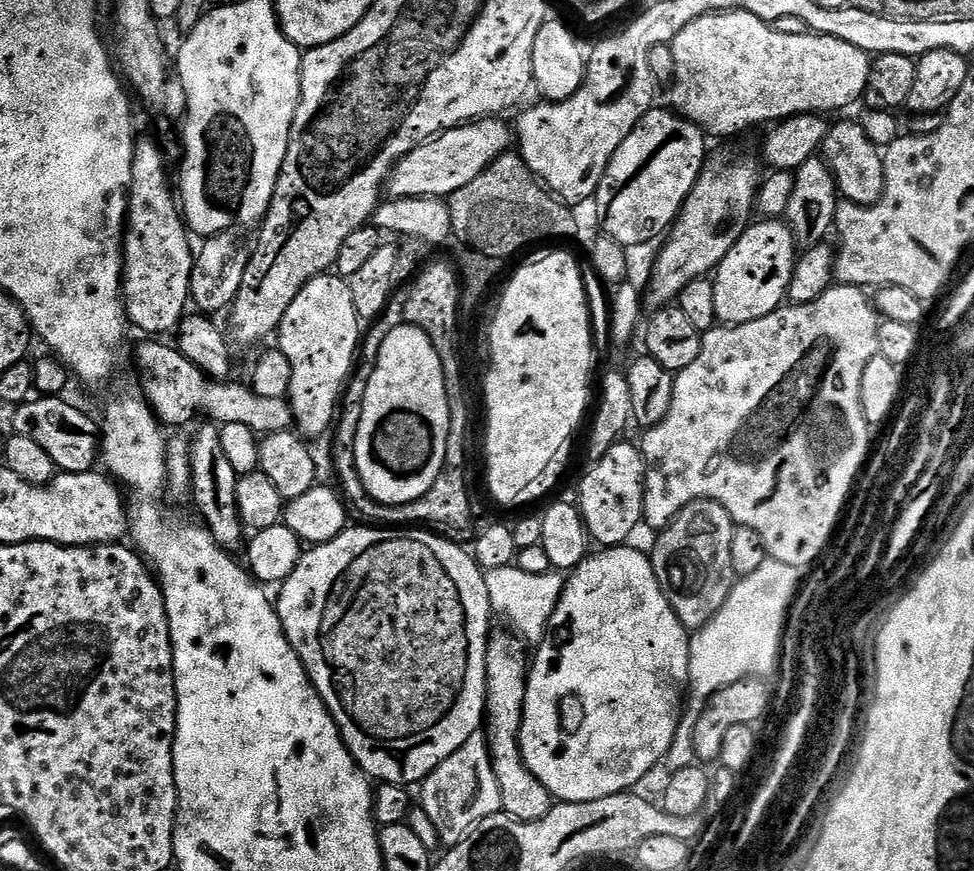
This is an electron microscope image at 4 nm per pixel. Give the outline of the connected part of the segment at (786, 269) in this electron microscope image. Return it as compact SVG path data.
M783 219L749 223L736 245L722 258L714 273L714 310L721 325L731 326L766 318L785 303L792 271L798 259L798 245L792 229Z

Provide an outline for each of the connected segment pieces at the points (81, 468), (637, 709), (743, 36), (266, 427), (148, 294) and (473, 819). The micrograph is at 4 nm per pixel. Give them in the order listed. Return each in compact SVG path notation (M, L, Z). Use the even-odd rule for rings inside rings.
M40 396L19 405L12 416L15 435L30 438L56 463L60 472L91 472L97 467L100 456L98 424L80 408L67 404L60 396Z
M632 547L605 548L596 550L596 553L593 551L585 556L576 568L567 573L564 589L558 598L558 606L548 623L548 631L544 633L544 639L534 648L534 659L530 664L528 689L524 699L524 717L520 723L520 753L530 774L534 774L534 778L538 778L538 782L542 782L542 786L546 786L546 790L550 790L550 794L557 801L565 804L594 802L598 798L610 798L619 792L635 789L636 783L646 778L646 774L650 774L650 770L654 770L654 766L658 766L664 755L672 749L676 737L678 727L676 711L680 708L680 699L686 696L688 686L690 636L663 597L652 569L651 559Z
M709 12L690 22L671 42L676 78L670 85L671 107L680 116L698 125L709 137L732 136L759 124L789 120L791 116L810 116L840 112L851 104L859 105L870 78L873 57L842 42L813 34L782 34L769 21L749 12Z
M148 338L136 348L136 368L144 383L143 399L156 413L161 425L188 424L195 416L206 415L217 425L241 424L261 437L276 436L280 432L293 431L292 406L285 398L262 398L247 383L232 384L209 380L194 362L180 353L179 347L159 344L159 339Z
M141 139L136 146L134 162L132 163L132 186L128 190L128 219L126 221L126 231L124 233L124 271L122 273L122 299L124 302L124 311L128 318L128 323L133 329L141 328L144 334L160 334L156 332L175 333L180 327L181 320L184 319L190 308L189 292L191 290L191 272L194 259L194 246L188 241L190 237L189 229L186 227L186 221L178 207L177 197L168 189L168 168L164 165L164 156L160 153L160 148L152 140Z
M475 732L466 738L466 742L462 742L462 746L458 746L458 750L446 758L446 762L442 762L422 781L420 790L419 807L424 808L430 816L430 822L434 822L434 830L438 830L440 843L444 846L457 844L478 822L501 811L502 794L494 778L485 733Z

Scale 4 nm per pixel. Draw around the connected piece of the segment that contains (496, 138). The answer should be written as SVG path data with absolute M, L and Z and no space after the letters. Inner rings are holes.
M485 118L461 124L449 132L419 144L398 161L386 181L386 192L393 200L412 197L447 198L453 196L466 182L474 182L482 170L489 168L510 148L510 128L500 118Z

